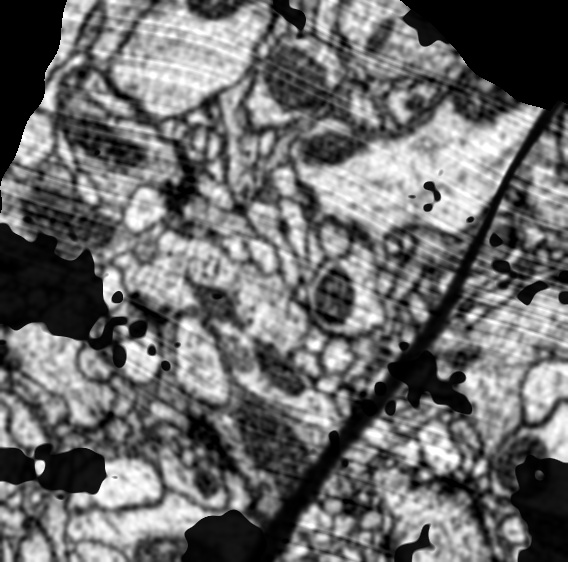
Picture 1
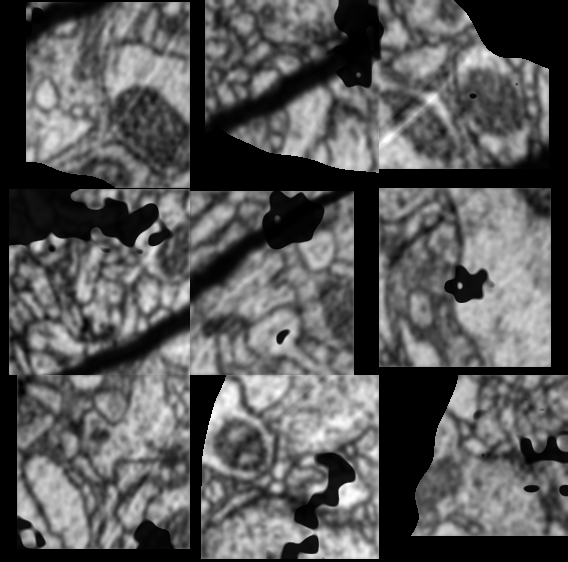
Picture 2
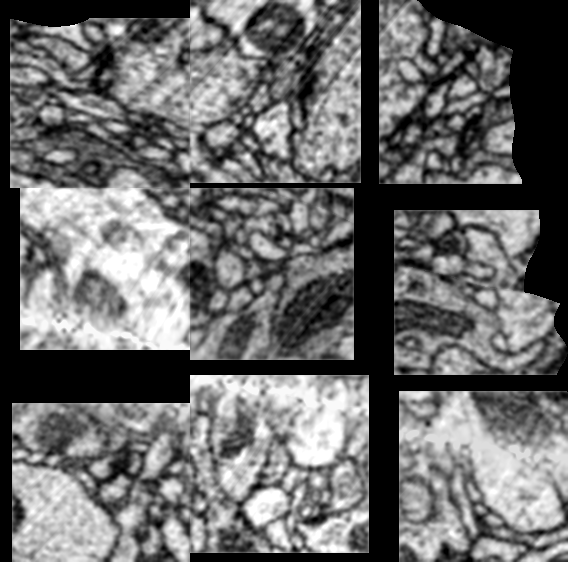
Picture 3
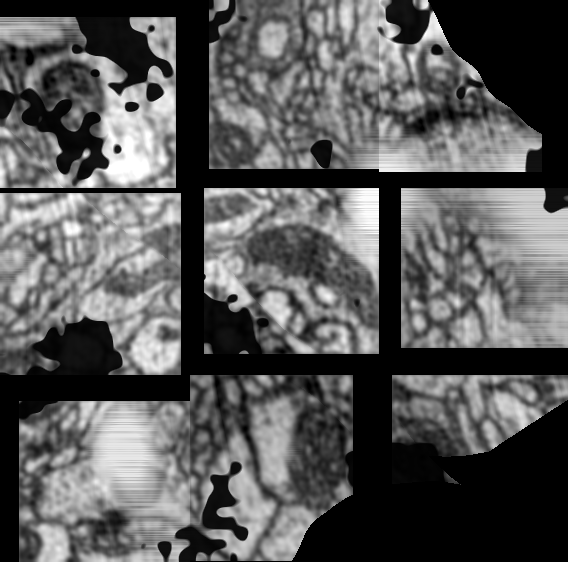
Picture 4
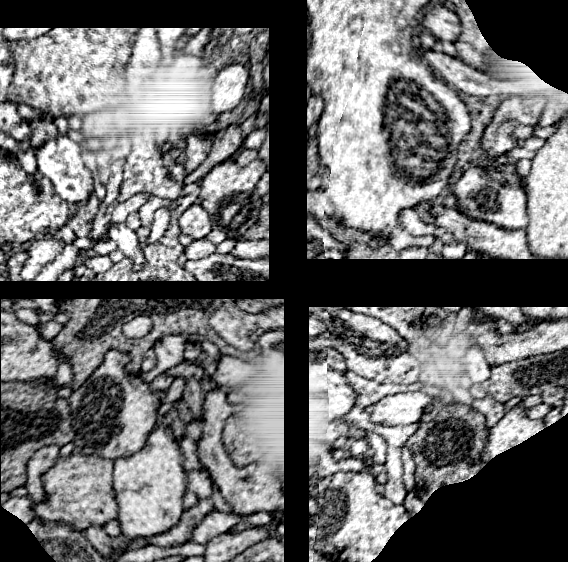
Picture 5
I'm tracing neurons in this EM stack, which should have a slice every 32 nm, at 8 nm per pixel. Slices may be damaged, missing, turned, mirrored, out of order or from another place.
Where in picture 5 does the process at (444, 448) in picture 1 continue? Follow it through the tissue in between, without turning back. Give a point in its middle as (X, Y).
(71, 180)

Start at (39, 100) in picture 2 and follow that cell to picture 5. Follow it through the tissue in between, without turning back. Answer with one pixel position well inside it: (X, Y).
(50, 329)

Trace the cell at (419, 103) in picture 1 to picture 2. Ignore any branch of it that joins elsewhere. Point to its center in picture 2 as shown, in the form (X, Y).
(389, 30)

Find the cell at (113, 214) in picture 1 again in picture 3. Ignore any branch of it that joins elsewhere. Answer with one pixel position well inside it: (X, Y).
(199, 533)

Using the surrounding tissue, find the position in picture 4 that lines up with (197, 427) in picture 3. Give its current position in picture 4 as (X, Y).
(124, 244)

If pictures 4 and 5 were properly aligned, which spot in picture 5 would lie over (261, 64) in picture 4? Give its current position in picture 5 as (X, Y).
(230, 117)

